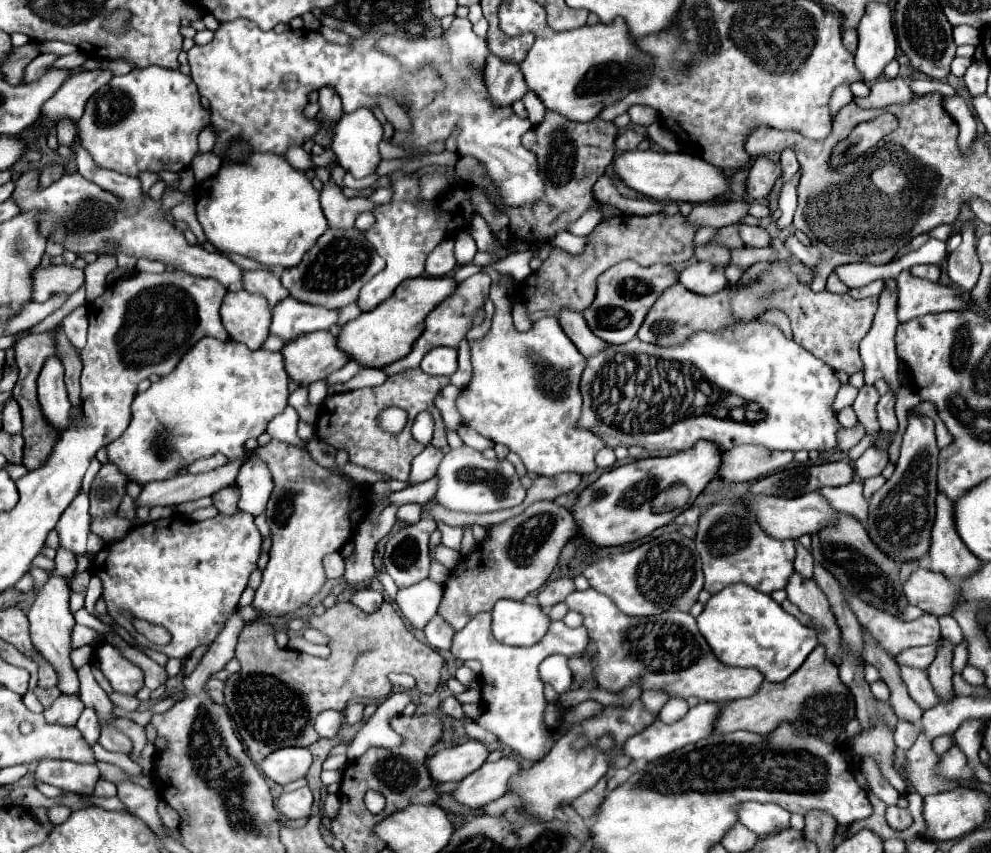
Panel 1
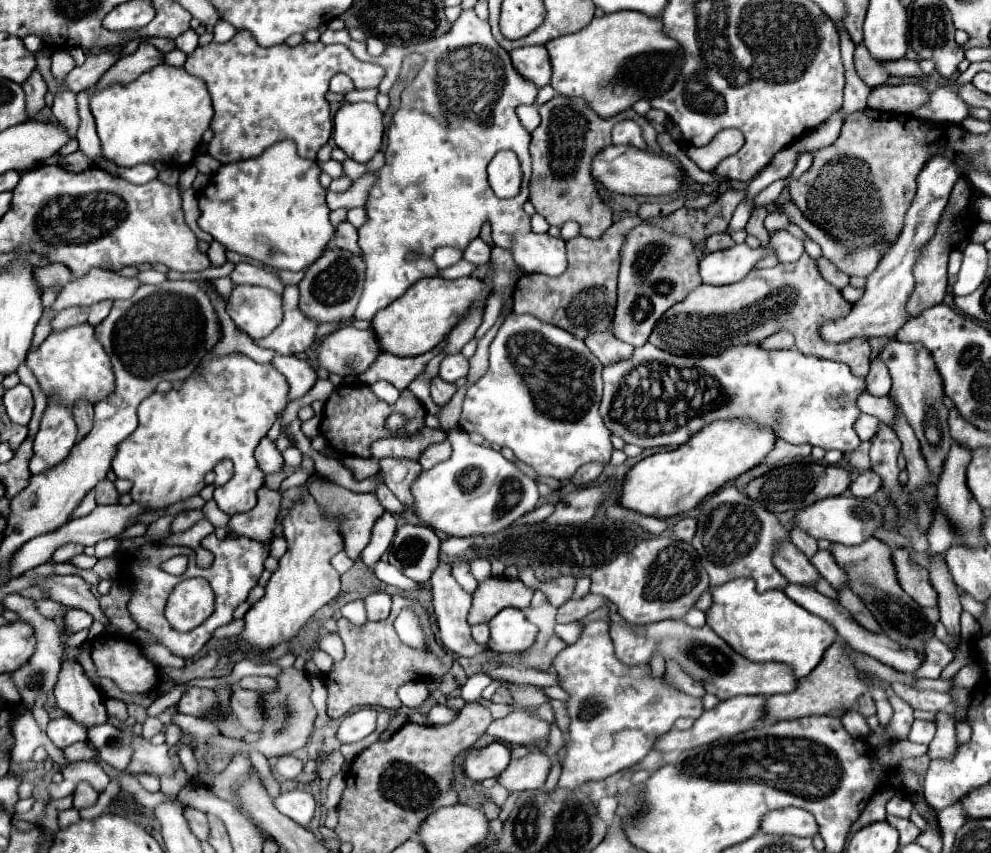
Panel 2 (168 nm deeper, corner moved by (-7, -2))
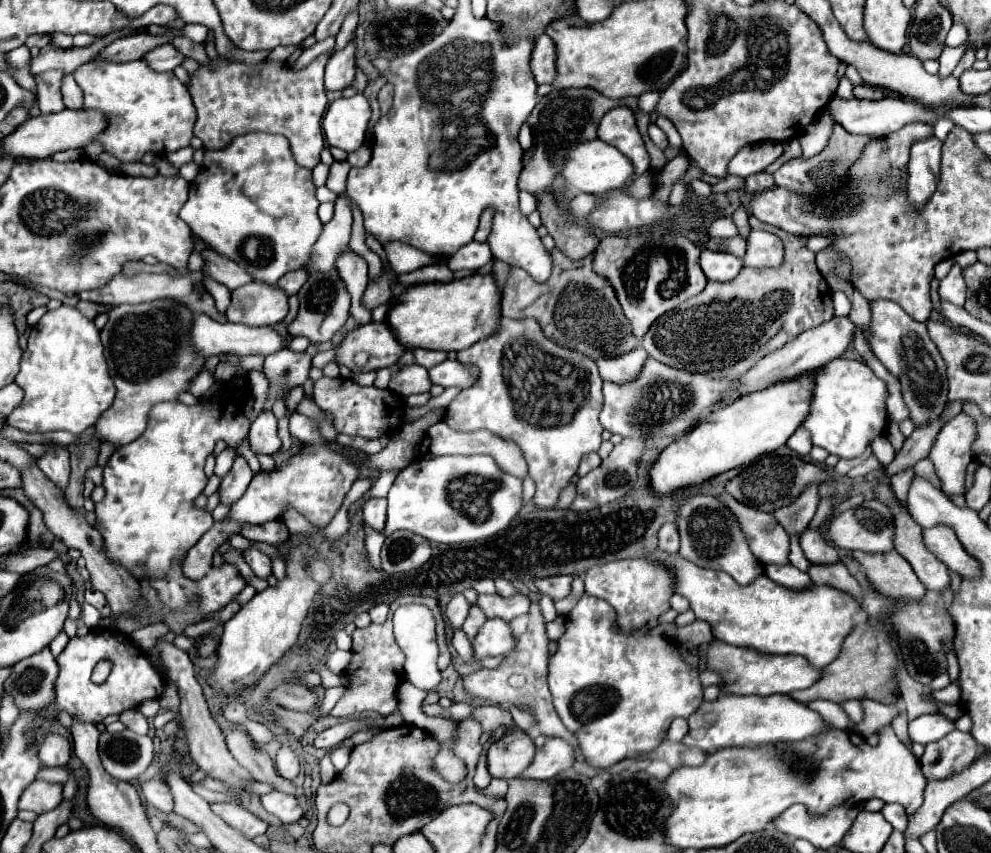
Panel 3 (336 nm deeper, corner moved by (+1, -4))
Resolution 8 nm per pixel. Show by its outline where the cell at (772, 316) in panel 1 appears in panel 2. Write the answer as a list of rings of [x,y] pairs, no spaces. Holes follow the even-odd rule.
[[[782,329],[782,331],[766,337],[762,341],[762,347],[766,347],[766,349],[790,349],[790,347],[794,347],[794,335],[790,331]]]

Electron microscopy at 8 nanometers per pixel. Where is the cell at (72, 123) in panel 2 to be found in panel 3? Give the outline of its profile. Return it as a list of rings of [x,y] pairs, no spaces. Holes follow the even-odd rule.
[[[60,69],[56,71],[44,71],[36,75],[36,97],[38,97],[38,107],[42,113],[56,113],[64,109],[60,85],[62,85],[64,73]]]

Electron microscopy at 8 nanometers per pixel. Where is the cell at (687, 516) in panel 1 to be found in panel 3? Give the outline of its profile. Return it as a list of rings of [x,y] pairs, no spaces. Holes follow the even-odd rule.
[[[666,523],[660,533],[658,533],[658,541],[660,541],[660,549],[666,551],[666,553],[672,553],[676,555],[678,549],[680,549],[680,537],[678,537],[678,529],[676,529],[676,523]]]

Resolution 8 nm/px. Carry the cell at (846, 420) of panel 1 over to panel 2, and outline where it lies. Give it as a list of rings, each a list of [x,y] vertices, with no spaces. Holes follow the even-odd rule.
[[[860,415],[854,423],[854,429],[856,429],[856,435],[860,437],[860,441],[870,441],[872,433],[876,433],[876,429],[878,429],[878,419],[872,415]]]

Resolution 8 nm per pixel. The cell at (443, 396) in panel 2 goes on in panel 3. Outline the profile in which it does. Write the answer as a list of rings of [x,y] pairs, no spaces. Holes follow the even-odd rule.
[[[416,363],[398,369],[388,383],[388,389],[398,397],[408,397],[412,393],[428,393],[430,387],[432,381],[428,377],[428,371]]]

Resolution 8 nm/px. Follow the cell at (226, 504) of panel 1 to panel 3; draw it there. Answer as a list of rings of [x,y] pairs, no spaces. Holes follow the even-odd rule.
[[[246,549],[244,551],[244,559],[246,563],[252,567],[254,575],[260,579],[268,579],[272,575],[272,561],[268,555],[256,551],[256,549]]]

